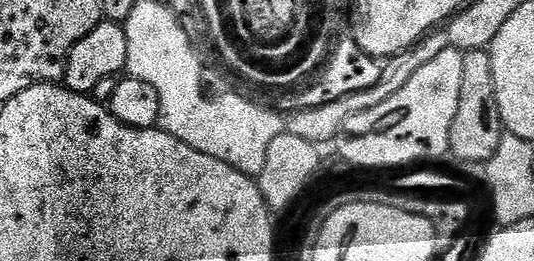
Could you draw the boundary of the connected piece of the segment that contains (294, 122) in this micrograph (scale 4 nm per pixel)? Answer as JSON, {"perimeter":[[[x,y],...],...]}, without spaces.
{"perimeter":[[[435,29],[417,42],[415,46],[411,46],[409,50],[403,50],[402,53],[395,54],[393,58],[389,59],[388,65],[383,69],[382,75],[376,84],[372,85],[372,88],[340,96],[339,99],[320,104],[319,107],[304,107],[289,111],[284,118],[285,133],[301,136],[302,139],[315,144],[333,143],[337,139],[338,130],[344,124],[344,120],[348,120],[348,116],[356,116],[356,112],[364,112],[368,108],[376,108],[376,104],[384,104],[384,100],[388,100],[388,96],[400,92],[400,88],[404,88],[404,84],[408,84],[408,80],[412,80],[412,76],[416,76],[416,72],[420,72],[420,68],[424,68],[424,64],[430,63],[434,57],[440,56],[440,52],[449,49],[451,49],[450,38],[445,29]]]}

